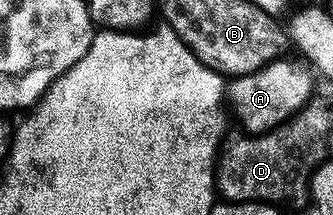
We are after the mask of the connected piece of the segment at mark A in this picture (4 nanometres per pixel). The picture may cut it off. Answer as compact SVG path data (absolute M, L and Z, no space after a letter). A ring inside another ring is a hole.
M272 60L265 68L245 76L237 76L228 88L230 106L236 110L236 116L245 133L268 132L277 128L283 120L288 120L313 99L312 76L314 72L307 63L296 60Z

